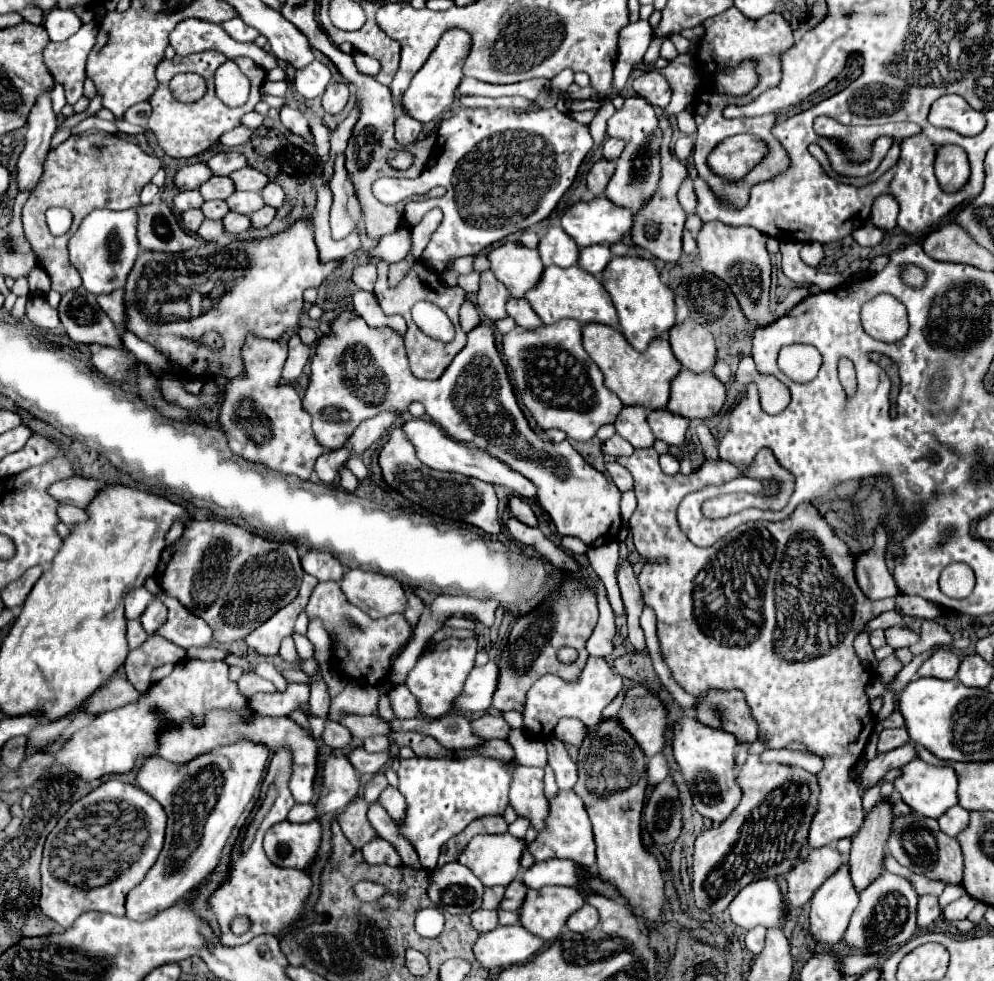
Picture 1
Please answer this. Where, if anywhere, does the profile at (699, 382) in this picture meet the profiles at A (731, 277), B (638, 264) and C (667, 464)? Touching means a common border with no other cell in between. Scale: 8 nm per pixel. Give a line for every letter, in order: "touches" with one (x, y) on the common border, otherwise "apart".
A: apart
B: apart
C: apart

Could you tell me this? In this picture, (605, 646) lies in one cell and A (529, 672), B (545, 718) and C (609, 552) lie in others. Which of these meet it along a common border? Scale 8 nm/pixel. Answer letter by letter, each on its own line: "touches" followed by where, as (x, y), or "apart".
A: touches (596, 621)
B: touches (597, 656)
C: touches (606, 596)

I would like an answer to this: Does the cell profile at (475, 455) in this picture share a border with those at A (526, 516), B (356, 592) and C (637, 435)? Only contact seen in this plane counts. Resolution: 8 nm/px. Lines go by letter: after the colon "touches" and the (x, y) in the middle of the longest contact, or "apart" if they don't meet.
A: touches (522, 496)
B: apart
C: apart

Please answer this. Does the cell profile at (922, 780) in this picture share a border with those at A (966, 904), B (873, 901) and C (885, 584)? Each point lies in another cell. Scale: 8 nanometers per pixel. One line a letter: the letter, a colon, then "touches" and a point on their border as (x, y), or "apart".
A: apart
B: apart
C: apart

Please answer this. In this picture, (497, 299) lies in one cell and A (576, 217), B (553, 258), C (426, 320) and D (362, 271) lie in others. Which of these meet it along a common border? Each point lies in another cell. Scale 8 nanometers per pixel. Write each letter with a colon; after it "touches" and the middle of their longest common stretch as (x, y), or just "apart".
A: apart
B: apart
C: apart
D: apart

